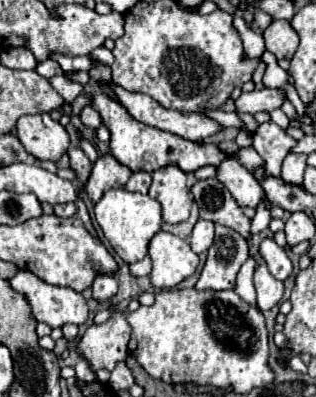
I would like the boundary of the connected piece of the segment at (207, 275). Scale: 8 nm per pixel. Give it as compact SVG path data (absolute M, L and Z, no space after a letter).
M216 224L216 238L196 282L196 290L234 290L236 274L248 260L246 238Z

